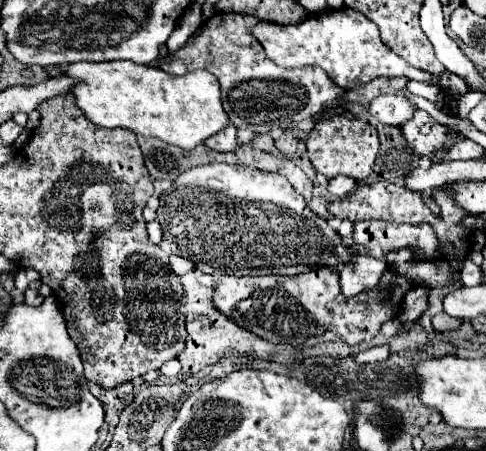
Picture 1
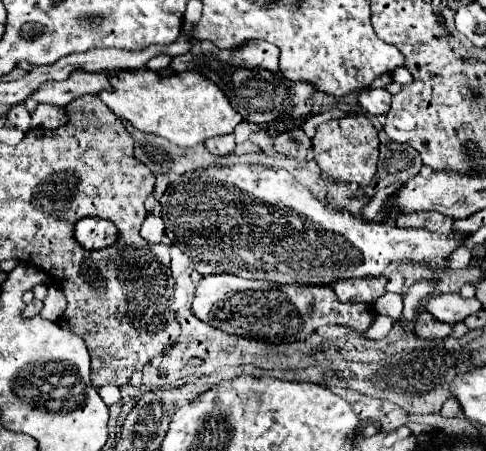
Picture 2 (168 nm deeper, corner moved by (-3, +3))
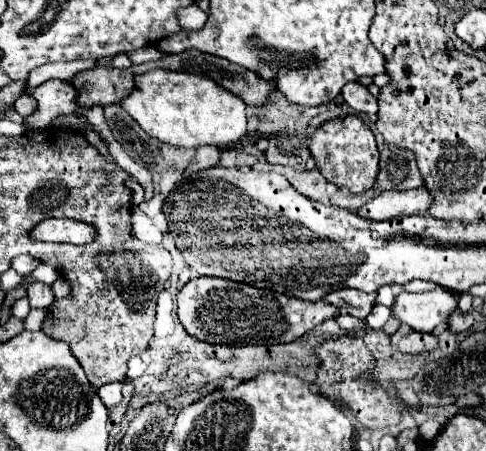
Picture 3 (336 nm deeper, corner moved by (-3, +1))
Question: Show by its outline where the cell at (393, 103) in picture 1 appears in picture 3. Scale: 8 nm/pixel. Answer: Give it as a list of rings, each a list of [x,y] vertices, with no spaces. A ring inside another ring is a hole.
[[[347,82],[341,90],[341,96],[343,96],[345,104],[351,106],[355,112],[363,112],[367,116],[377,114],[377,98],[371,96],[369,90],[365,86],[361,86],[359,82]]]

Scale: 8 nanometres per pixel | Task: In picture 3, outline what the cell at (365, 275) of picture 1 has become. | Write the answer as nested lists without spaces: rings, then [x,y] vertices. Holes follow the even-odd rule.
[[[343,288],[343,290],[335,290],[335,292],[327,294],[325,302],[333,304],[337,308],[343,308],[343,312],[347,312],[355,318],[365,320],[375,304],[375,298],[377,298],[377,294],[365,294],[365,292],[359,292],[353,288]]]

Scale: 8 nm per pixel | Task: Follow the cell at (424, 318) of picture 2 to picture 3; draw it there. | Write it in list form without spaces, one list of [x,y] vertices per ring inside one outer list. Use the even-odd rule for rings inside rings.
[[[399,326],[399,330],[391,336],[391,344],[405,354],[419,354],[437,348],[437,338],[433,334],[409,332],[407,326]]]

